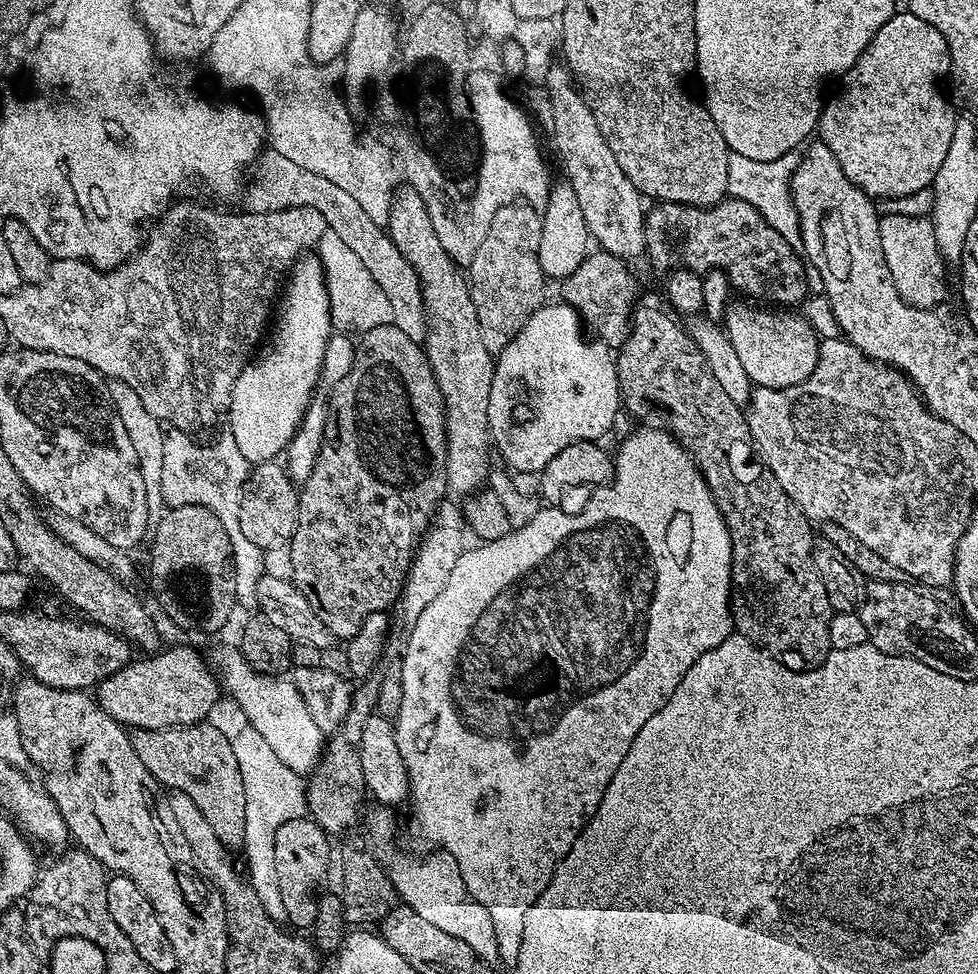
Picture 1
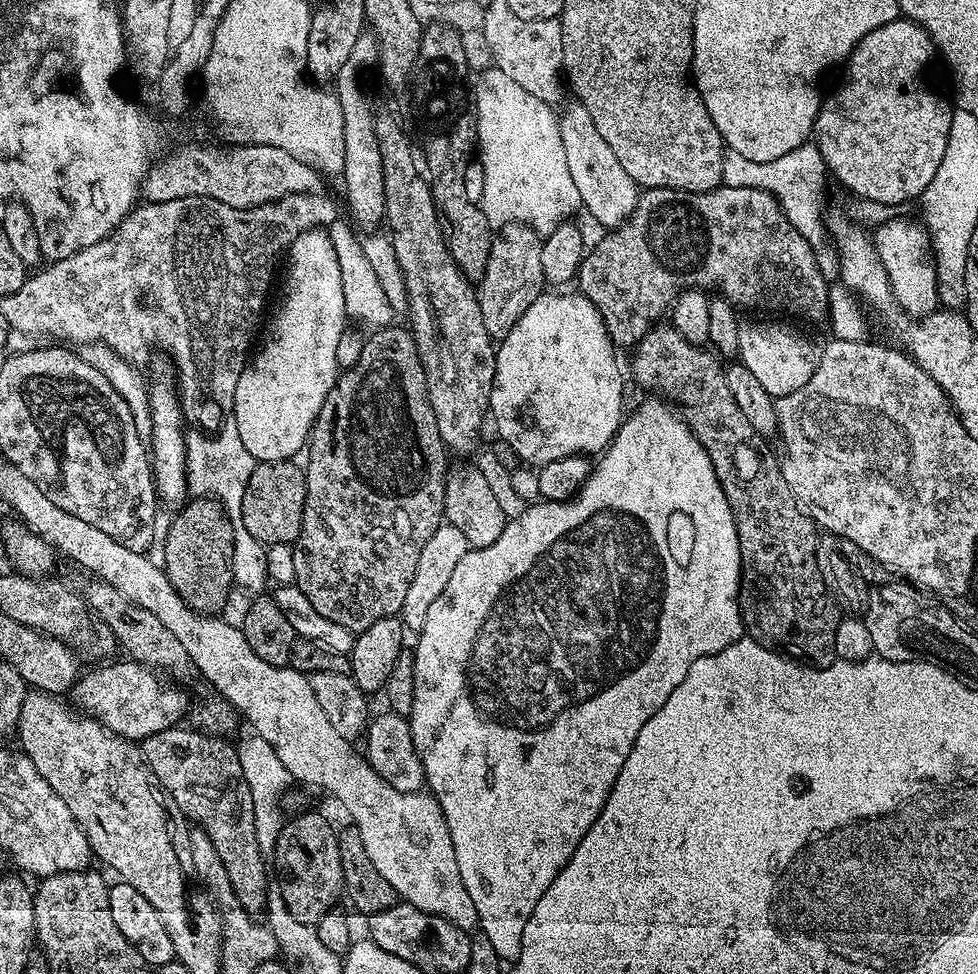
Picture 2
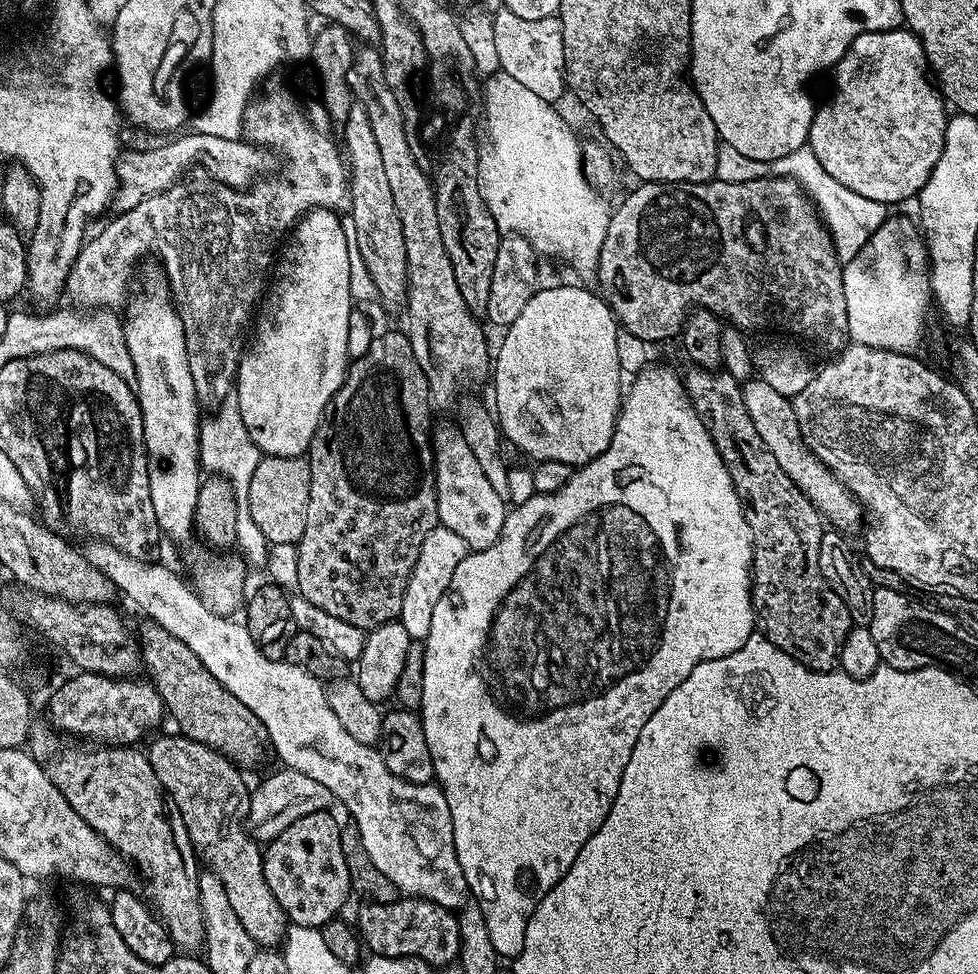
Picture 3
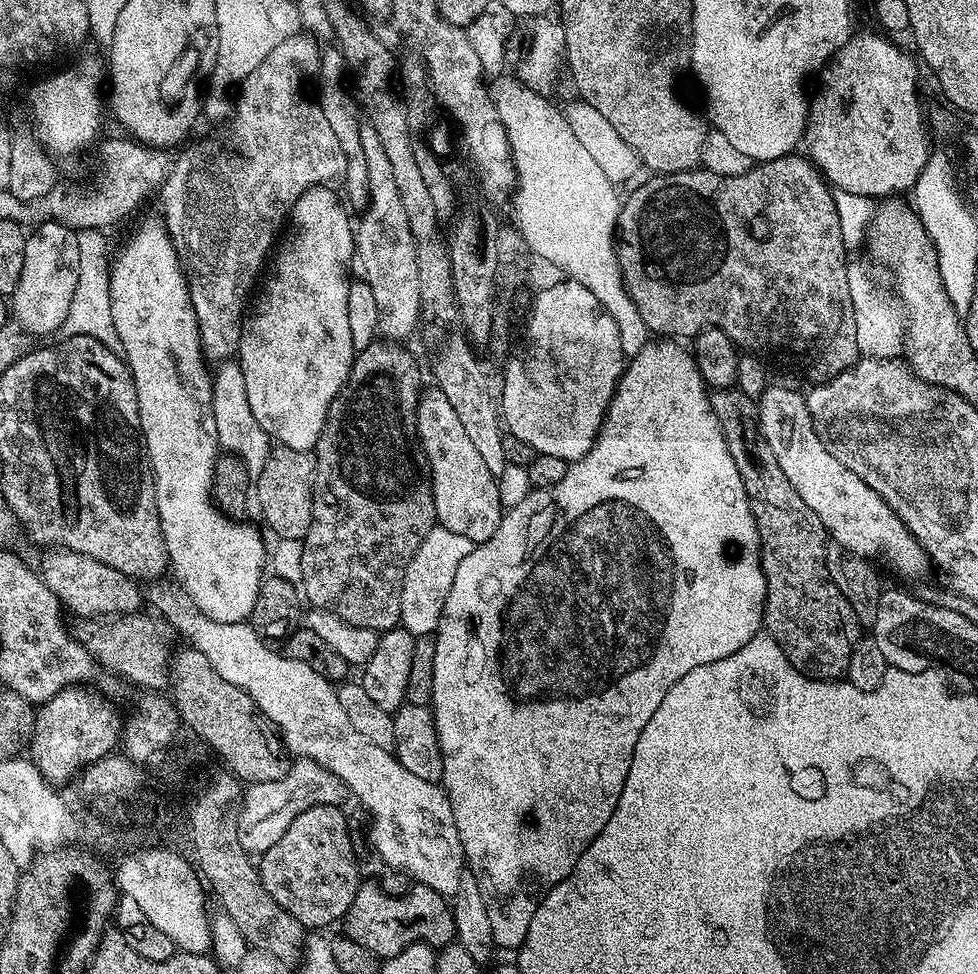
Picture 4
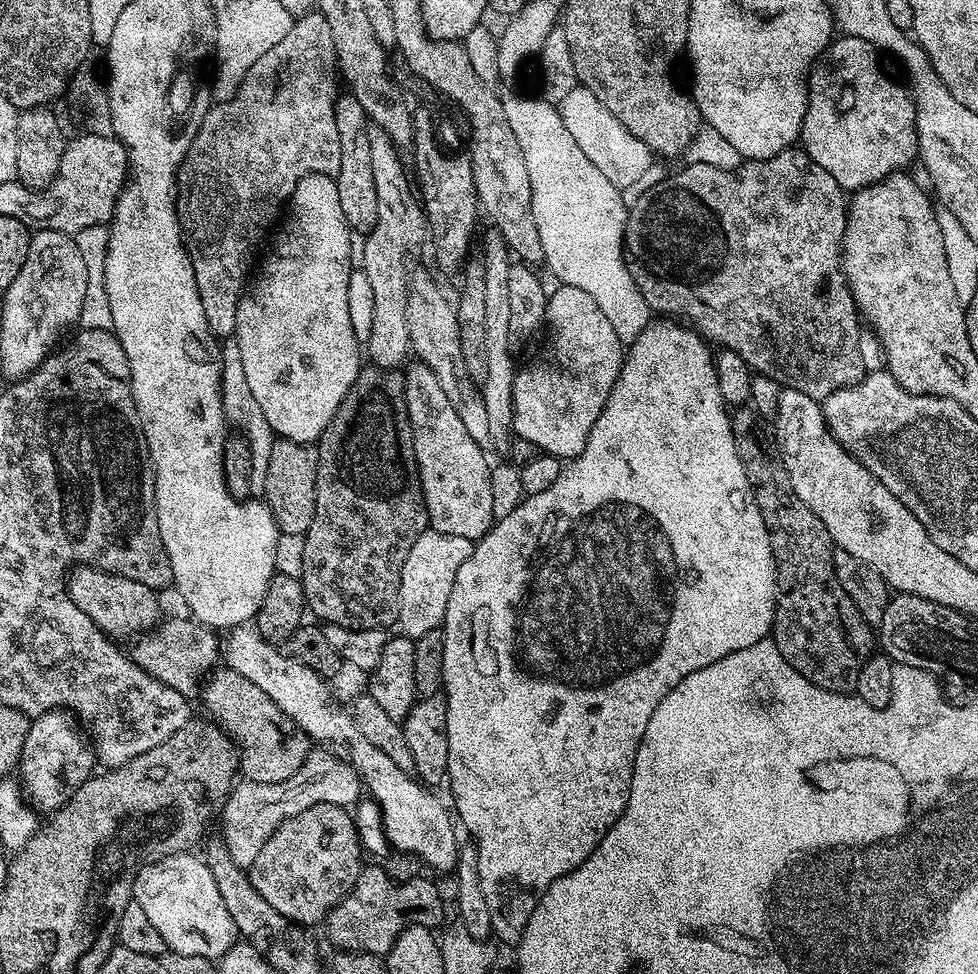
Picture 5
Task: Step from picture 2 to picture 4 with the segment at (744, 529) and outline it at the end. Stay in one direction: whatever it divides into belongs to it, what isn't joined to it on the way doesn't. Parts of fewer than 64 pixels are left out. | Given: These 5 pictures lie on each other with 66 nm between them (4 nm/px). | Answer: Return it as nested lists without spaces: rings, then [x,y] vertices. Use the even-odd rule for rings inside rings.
[[[736,386],[713,391],[710,399],[756,519],[760,565],[768,583],[763,627],[771,643],[784,653],[784,659],[802,674],[816,680],[839,680],[847,673],[850,654],[862,639],[862,625],[826,570],[824,552],[830,537],[818,514],[786,482],[774,450],[766,446],[760,432],[757,401]]]

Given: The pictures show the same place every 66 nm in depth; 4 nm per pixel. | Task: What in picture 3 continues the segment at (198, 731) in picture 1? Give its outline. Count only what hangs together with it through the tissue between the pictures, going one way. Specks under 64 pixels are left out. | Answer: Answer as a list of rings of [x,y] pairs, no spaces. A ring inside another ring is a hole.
[[[179,734],[158,737],[146,748],[146,755],[154,774],[158,774],[158,782],[162,782],[164,791],[178,806],[199,859],[208,863],[207,871],[222,878],[226,898],[246,934],[257,946],[267,945],[267,940],[279,941],[286,931],[286,917],[282,906],[278,906],[278,898],[266,886],[261,845],[252,839],[246,827],[252,793],[240,773],[243,771],[218,750]]]

